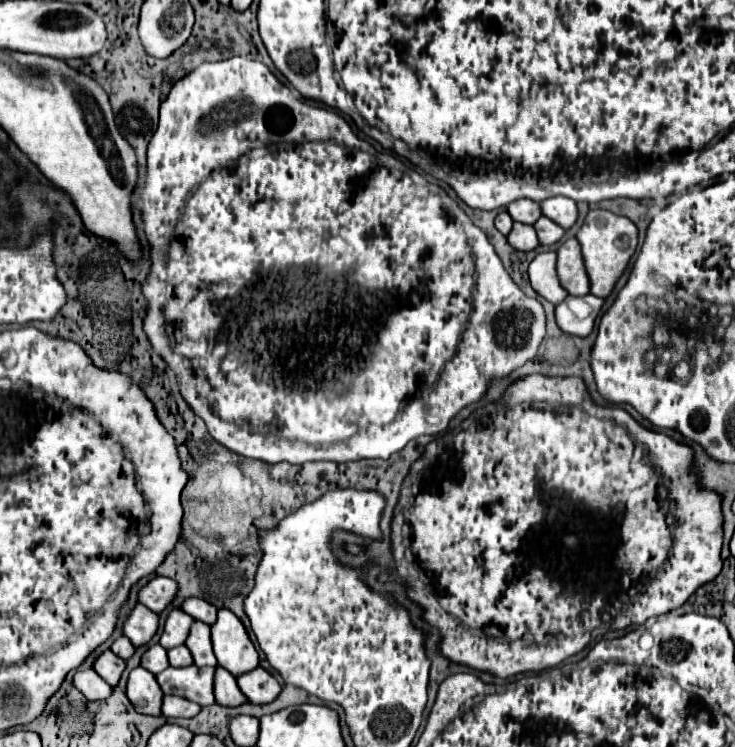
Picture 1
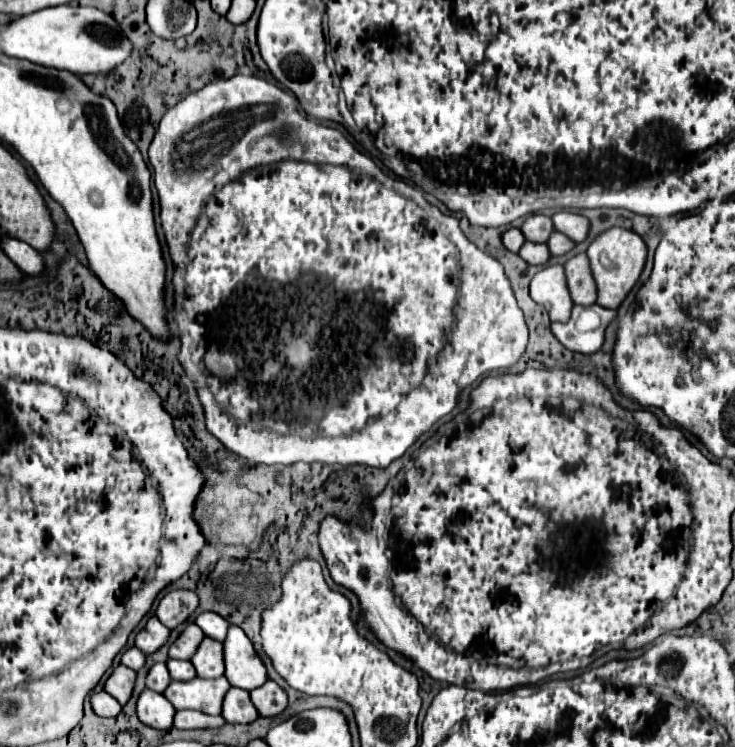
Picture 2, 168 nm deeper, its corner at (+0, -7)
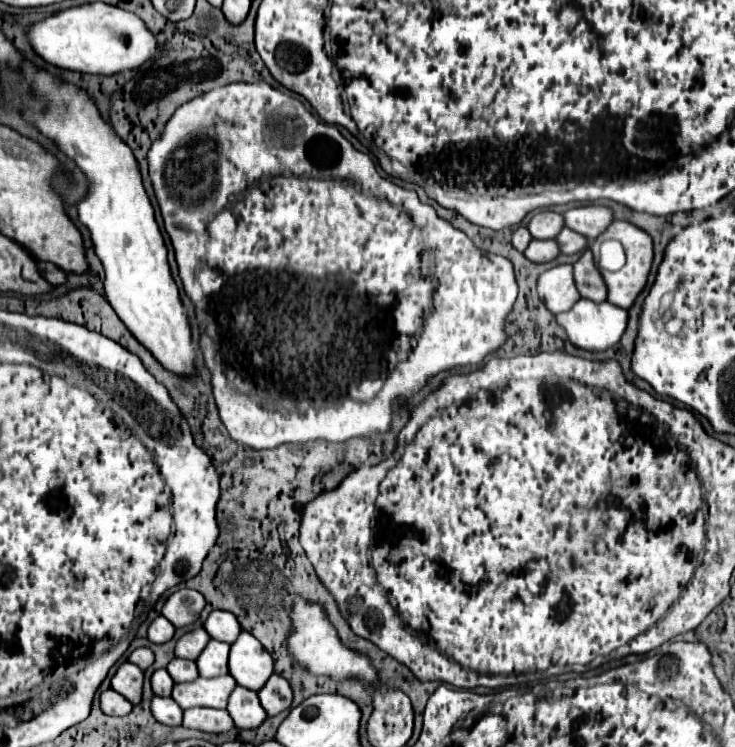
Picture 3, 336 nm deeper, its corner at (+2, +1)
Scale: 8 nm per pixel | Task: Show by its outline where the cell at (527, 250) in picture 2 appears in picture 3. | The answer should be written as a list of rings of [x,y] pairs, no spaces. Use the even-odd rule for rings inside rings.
[[[532,239],[530,245],[526,247],[524,255],[530,259],[530,261],[536,261],[536,263],[546,263],[546,261],[552,261],[556,255],[558,255],[558,247],[554,241],[538,241],[538,239]]]

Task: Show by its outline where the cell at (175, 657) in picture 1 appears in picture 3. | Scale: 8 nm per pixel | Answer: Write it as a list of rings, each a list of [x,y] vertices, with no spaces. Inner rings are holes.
[[[174,657],[170,663],[168,663],[168,673],[170,677],[176,681],[176,683],[184,683],[184,681],[192,681],[198,677],[198,669],[196,669],[196,663],[194,661],[188,661],[188,659],[180,659],[180,657]]]

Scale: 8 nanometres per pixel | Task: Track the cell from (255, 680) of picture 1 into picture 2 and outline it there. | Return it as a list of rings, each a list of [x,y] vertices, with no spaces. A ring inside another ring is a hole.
[[[270,679],[262,687],[250,691],[250,697],[252,697],[252,703],[256,705],[256,709],[258,709],[258,713],[262,717],[280,715],[288,707],[286,691],[278,683],[274,683]]]

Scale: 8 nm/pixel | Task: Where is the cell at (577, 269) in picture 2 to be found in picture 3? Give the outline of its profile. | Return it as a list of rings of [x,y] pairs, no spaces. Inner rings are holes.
[[[586,249],[580,255],[580,259],[574,263],[574,281],[576,281],[578,293],[584,299],[598,301],[598,303],[602,303],[606,299],[606,285],[604,285],[600,271],[594,265],[590,249]]]

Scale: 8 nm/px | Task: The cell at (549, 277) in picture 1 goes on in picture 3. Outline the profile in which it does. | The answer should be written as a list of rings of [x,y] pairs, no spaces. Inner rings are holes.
[[[556,265],[546,269],[540,273],[536,285],[540,299],[554,315],[572,309],[572,305],[580,299],[580,293],[572,279],[572,265]]]

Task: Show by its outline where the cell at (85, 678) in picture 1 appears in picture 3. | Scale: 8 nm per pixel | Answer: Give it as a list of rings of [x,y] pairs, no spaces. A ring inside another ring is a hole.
[[[106,689],[100,693],[100,709],[106,715],[126,715],[128,711],[132,711],[132,707],[134,705],[114,689]]]

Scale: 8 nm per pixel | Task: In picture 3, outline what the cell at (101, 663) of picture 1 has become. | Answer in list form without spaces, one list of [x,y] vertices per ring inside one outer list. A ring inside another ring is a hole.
[[[126,661],[114,673],[114,677],[112,677],[112,689],[118,691],[130,703],[136,705],[142,699],[142,681],[144,681],[142,669]]]

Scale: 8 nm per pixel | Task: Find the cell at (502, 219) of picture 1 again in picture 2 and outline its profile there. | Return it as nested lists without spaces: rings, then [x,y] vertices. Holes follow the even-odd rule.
[[[508,229],[508,231],[504,233],[504,245],[506,245],[506,249],[512,251],[512,253],[518,253],[524,241],[526,241],[526,239],[524,239],[524,235],[522,235],[520,229]]]

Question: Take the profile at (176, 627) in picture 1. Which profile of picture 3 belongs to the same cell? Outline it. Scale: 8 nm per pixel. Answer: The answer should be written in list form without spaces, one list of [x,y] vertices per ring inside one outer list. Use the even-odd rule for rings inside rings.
[[[196,627],[188,633],[184,633],[178,643],[176,643],[176,657],[184,657],[184,659],[196,659],[202,649],[206,647],[210,635],[204,631],[204,627]]]

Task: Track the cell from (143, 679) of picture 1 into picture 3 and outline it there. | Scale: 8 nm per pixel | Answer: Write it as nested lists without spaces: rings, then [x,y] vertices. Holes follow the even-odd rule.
[[[154,695],[152,703],[150,703],[150,711],[164,725],[180,725],[182,709],[180,709],[180,705],[172,697]]]

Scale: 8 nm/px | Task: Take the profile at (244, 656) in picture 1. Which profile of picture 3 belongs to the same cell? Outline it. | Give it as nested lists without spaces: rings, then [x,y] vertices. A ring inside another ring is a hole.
[[[240,631],[232,643],[228,667],[236,683],[252,691],[258,691],[260,685],[264,685],[274,673],[272,657],[268,651],[264,651],[264,647],[260,647],[258,639],[252,639],[252,635],[248,635],[248,631]]]

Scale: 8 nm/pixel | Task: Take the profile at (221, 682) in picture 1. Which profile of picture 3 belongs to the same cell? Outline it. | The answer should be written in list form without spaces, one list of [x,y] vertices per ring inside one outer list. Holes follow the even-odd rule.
[[[236,687],[228,699],[228,713],[234,719],[234,725],[240,729],[258,727],[266,719],[266,711],[262,709],[256,691]]]

